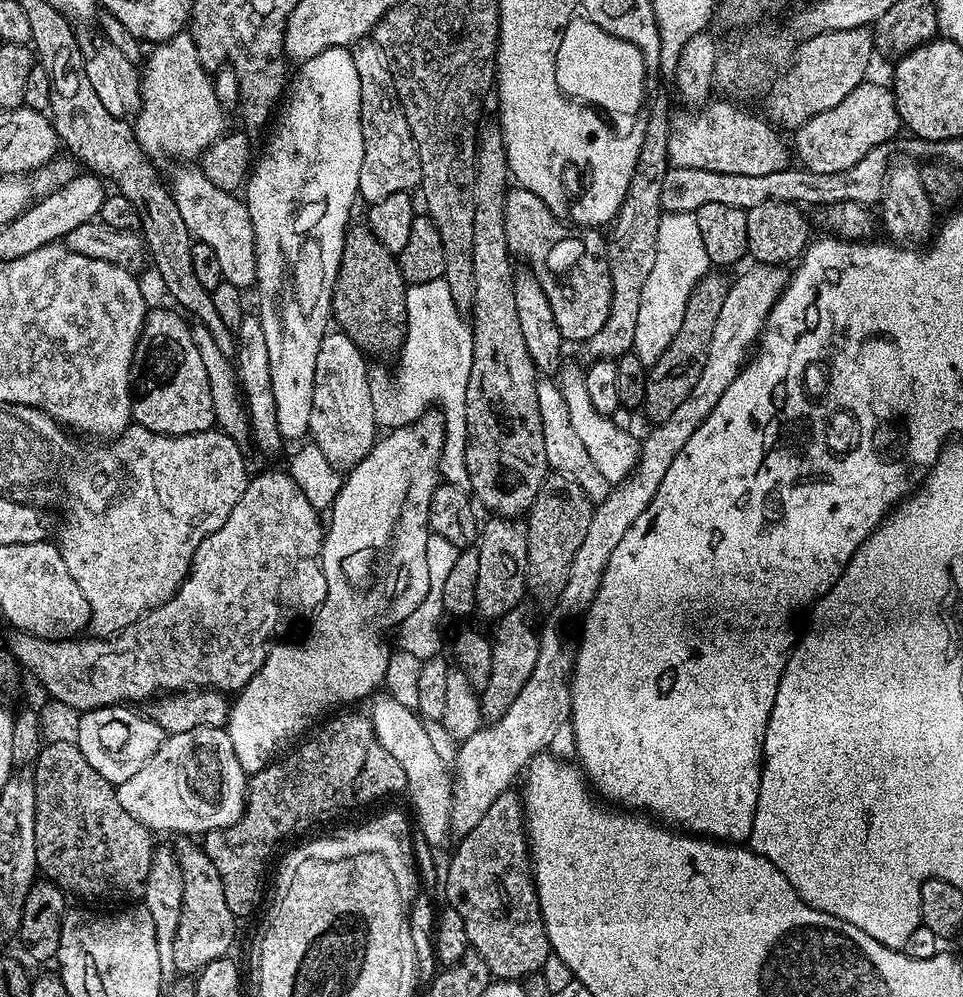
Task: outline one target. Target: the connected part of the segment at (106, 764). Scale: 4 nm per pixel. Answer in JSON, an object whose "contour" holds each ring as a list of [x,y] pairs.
{"contour":[[[113,706],[111,708],[91,708],[88,712],[80,713],[78,722],[78,738],[76,745],[82,750],[86,762],[102,774],[114,786],[126,782],[133,774],[138,774],[142,766],[158,750],[164,741],[166,733],[160,725],[147,715],[135,716],[128,706]]]}

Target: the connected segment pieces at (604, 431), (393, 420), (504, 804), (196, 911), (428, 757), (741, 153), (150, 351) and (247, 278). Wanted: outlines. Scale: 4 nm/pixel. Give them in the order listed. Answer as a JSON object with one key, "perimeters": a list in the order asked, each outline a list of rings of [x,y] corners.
{"perimeters":[[[[565,363],[558,372],[558,383],[562,398],[566,400],[566,410],[570,410],[570,426],[574,426],[574,434],[578,434],[582,446],[586,446],[586,454],[590,454],[598,474],[602,474],[602,478],[606,478],[610,486],[622,483],[636,468],[640,457],[640,440],[632,437],[626,429],[619,428],[613,417],[603,416],[598,414],[598,410],[594,410],[581,365]]],[[[443,278],[408,284],[406,294],[407,325],[404,344],[396,364],[396,380],[388,380],[384,368],[373,367],[370,372],[370,398],[374,402],[374,418],[381,429],[391,430],[412,424],[435,406],[444,418],[444,453],[440,455],[440,475],[447,483],[467,489],[466,446],[466,386],[474,362],[472,325],[465,313],[454,306],[450,286]]],[[[515,791],[503,792],[486,814],[482,814],[482,822],[470,830],[470,834],[459,837],[460,845],[448,864],[448,873],[442,876],[442,892],[447,907],[458,910],[459,917],[466,925],[466,938],[471,951],[477,952],[486,962],[489,973],[496,980],[523,981],[535,976],[540,968],[550,960],[548,935],[544,929],[544,919],[540,913],[540,903],[536,893],[536,881],[532,879],[532,862],[530,845],[524,818],[524,805]]],[[[180,838],[177,840],[180,841],[174,844],[174,851],[182,876],[182,914],[178,918],[178,930],[172,943],[170,964],[171,967],[176,967],[180,974],[188,974],[184,972],[198,974],[210,962],[225,959],[231,953],[228,951],[231,950],[232,943],[236,940],[238,918],[230,910],[230,906],[226,906],[226,894],[222,890],[222,878],[218,878],[218,870],[214,870],[214,862],[210,862],[210,858],[204,853],[203,847],[197,841],[195,844],[192,841],[195,839],[192,838]]],[[[380,695],[371,697],[372,705],[366,709],[366,715],[374,726],[378,742],[386,746],[386,750],[401,764],[406,774],[406,796],[412,799],[411,815],[414,817],[415,827],[425,835],[426,842],[433,850],[439,850],[452,832],[454,780],[450,775],[449,765],[448,768],[444,765],[444,760],[428,733],[429,725],[413,709],[402,705],[392,695]]],[[[712,103],[697,107],[700,108],[697,112],[676,110],[671,113],[668,122],[668,162],[671,167],[714,170],[718,174],[774,174],[789,167],[789,149],[788,152],[784,149],[780,132],[767,119],[759,120],[732,104]]],[[[153,307],[144,318],[144,325],[136,343],[136,352],[132,355],[132,371],[136,379],[132,398],[132,418],[139,427],[163,436],[211,432],[216,419],[214,402],[210,398],[210,381],[206,378],[206,366],[202,366],[202,354],[198,354],[198,346],[194,346],[189,321],[184,321],[185,317],[179,311],[173,311]]],[[[180,166],[180,169],[173,174],[172,182],[170,181],[170,193],[174,202],[177,203],[178,211],[183,221],[186,222],[191,235],[199,243],[210,246],[213,250],[218,264],[221,266],[222,280],[226,283],[232,283],[241,290],[251,289],[256,283],[256,239],[254,238],[254,226],[250,222],[247,203],[241,197],[239,200],[239,195],[214,186],[204,176],[201,169],[196,166]]]]}

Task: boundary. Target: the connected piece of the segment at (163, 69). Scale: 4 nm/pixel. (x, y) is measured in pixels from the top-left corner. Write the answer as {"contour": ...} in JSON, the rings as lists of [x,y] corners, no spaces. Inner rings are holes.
{"contour":[[[187,31],[179,32],[163,44],[155,45],[151,51],[148,61],[146,61],[147,56],[143,61],[144,68],[142,64],[140,110],[134,117],[136,140],[144,155],[153,161],[160,162],[160,159],[180,159],[180,162],[195,161],[201,155],[202,150],[219,141],[226,132],[223,110],[216,104],[208,104],[208,100],[216,96],[211,82],[208,81],[209,69],[202,66],[196,44]]]}

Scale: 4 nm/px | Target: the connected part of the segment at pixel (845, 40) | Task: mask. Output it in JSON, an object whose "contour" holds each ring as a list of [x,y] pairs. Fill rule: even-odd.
{"contour":[[[868,28],[834,30],[807,37],[803,43],[796,52],[796,65],[785,76],[777,75],[767,89],[769,121],[789,130],[804,125],[814,114],[822,114],[822,110],[838,106],[850,90],[865,83],[867,76],[864,75],[874,57],[874,36]]]}

